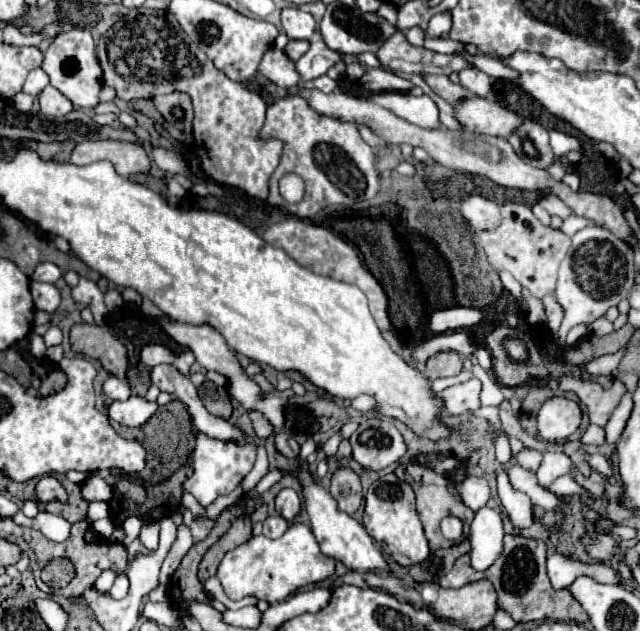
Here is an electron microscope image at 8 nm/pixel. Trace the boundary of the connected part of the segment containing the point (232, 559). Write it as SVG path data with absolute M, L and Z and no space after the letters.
M291 523L283 537L267 539L263 535L251 537L247 543L239 545L227 553L217 569L217 577L229 599L239 601L245 595L253 595L267 603L279 603L287 599L297 589L329 579L335 573L337 561L321 553L315 545L315 535L303 523Z

